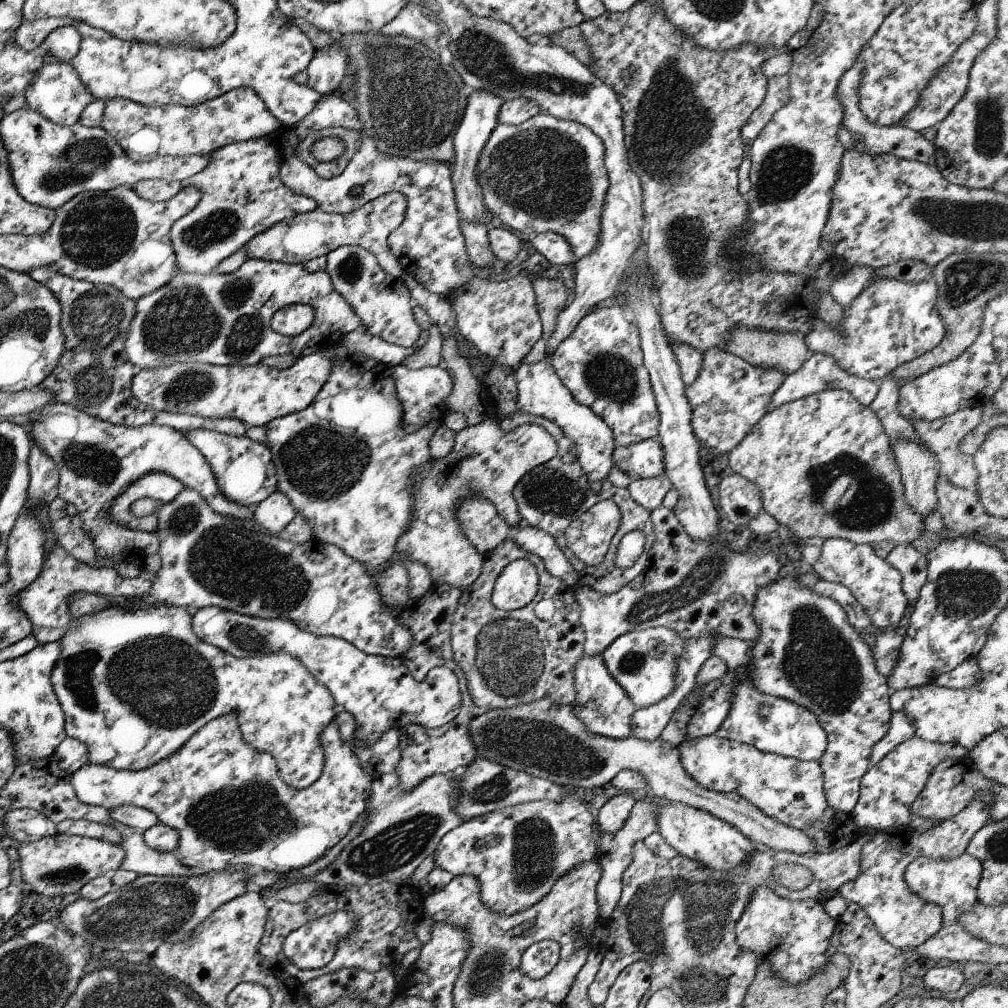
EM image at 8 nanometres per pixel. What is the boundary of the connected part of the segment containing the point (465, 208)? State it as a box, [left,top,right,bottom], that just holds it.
[450,89,502,225]

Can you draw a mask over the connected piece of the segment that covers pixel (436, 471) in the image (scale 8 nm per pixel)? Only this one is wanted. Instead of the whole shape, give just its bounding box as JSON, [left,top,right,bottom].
[395,418,558,590]

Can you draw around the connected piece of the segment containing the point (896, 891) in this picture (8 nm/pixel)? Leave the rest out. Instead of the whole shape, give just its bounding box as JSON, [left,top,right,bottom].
[837,791,991,949]

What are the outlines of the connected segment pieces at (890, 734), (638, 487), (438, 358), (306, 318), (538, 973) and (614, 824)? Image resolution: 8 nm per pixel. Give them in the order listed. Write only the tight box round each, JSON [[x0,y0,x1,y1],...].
[[869,710,914,762],[626,474,671,511],[401,323,444,370],[270,303,314,337],[519,941,560,981],[595,792,636,834]]

